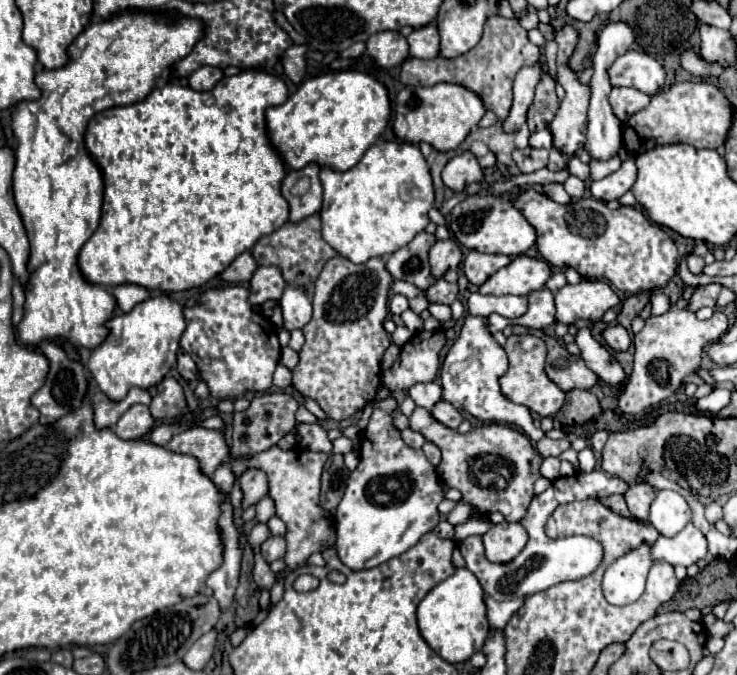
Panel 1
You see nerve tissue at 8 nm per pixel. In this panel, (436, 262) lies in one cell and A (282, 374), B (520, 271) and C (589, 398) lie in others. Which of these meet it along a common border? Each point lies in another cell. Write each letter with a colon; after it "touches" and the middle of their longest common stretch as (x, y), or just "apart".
A: apart
B: apart
C: apart

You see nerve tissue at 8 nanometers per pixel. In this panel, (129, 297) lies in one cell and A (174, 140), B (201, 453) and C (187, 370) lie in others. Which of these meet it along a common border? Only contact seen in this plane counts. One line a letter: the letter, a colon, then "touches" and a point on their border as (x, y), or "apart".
A: touches (131, 283)
B: apart
C: apart

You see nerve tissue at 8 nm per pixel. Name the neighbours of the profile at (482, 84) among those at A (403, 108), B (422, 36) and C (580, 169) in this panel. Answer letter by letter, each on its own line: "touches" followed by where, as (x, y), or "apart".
A: touches (452, 83)
B: touches (424, 59)
C: apart

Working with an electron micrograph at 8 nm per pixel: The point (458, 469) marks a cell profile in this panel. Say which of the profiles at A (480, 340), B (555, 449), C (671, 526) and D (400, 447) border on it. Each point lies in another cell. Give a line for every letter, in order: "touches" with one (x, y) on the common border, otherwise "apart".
A: touches (512, 426)
B: touches (538, 451)
C: apart
D: touches (440, 477)

